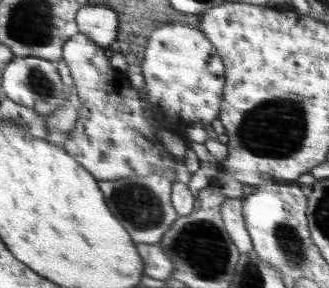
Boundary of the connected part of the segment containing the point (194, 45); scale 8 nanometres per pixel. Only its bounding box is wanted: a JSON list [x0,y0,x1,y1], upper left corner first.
[61,21,225,181]

